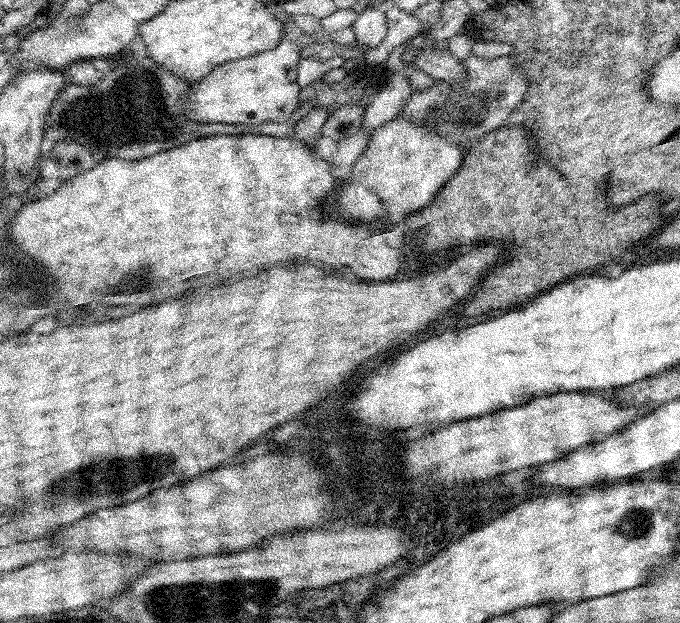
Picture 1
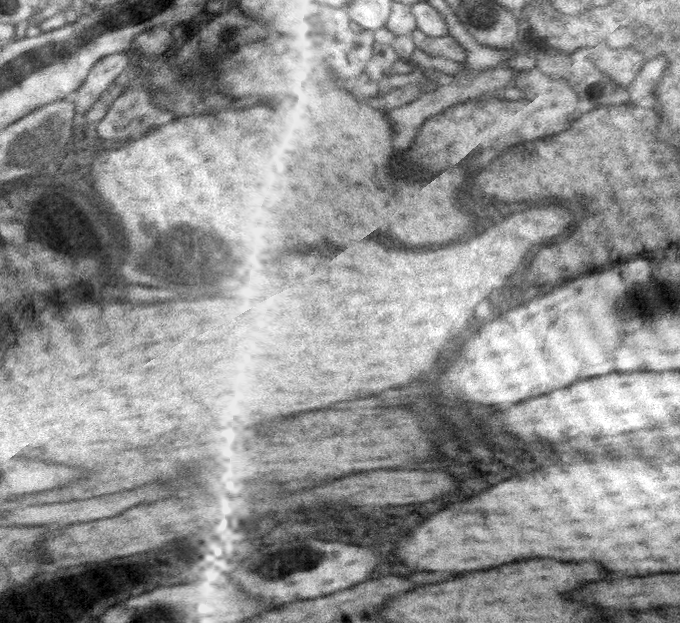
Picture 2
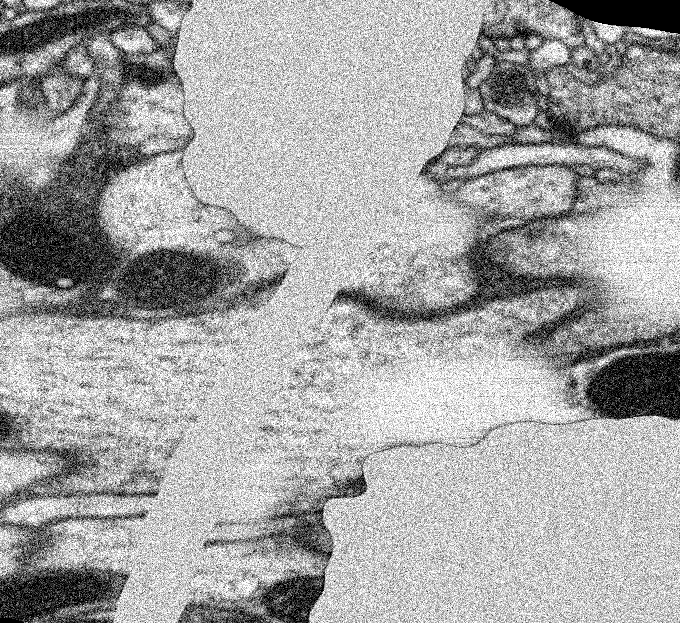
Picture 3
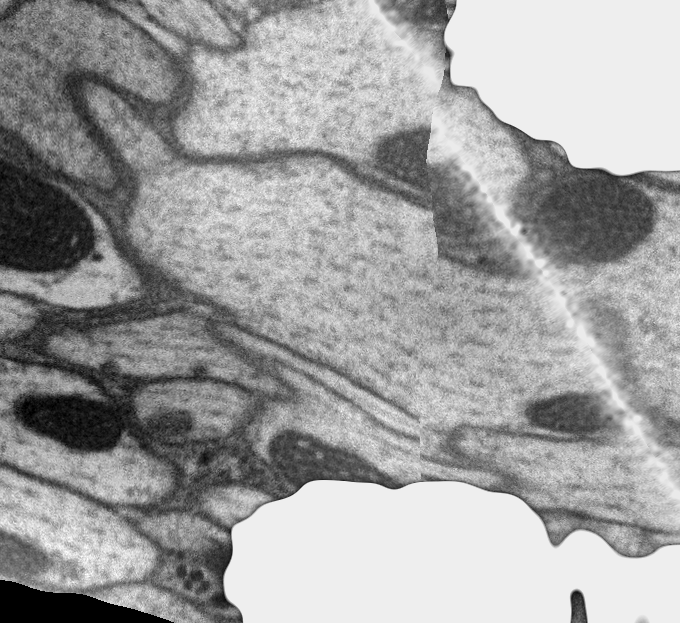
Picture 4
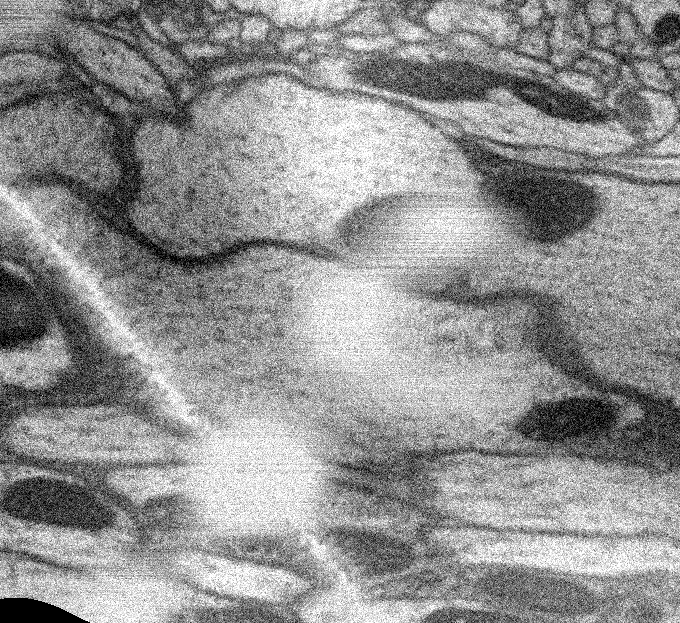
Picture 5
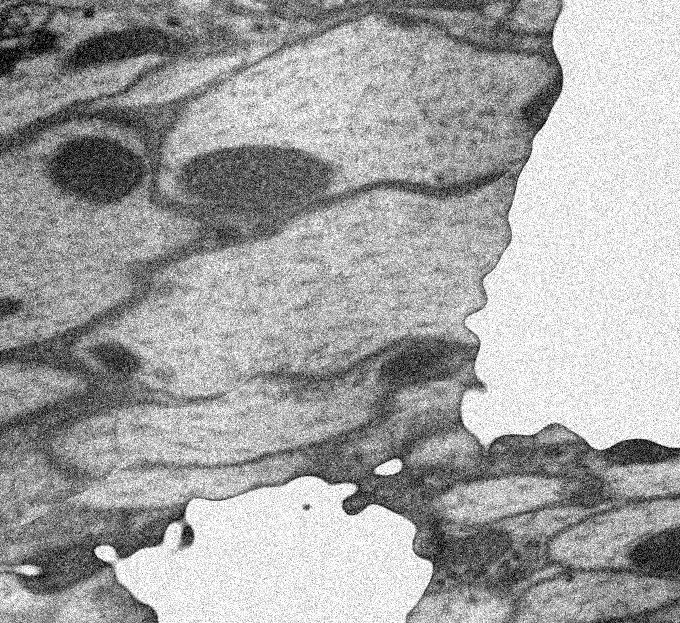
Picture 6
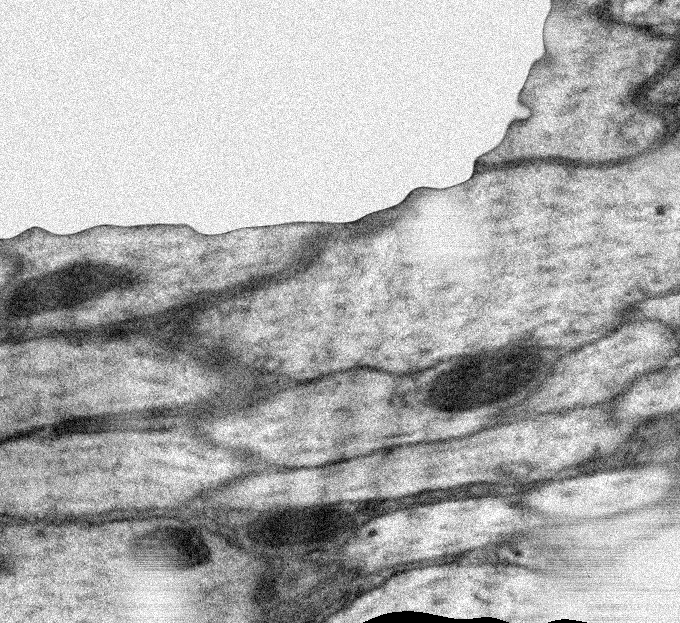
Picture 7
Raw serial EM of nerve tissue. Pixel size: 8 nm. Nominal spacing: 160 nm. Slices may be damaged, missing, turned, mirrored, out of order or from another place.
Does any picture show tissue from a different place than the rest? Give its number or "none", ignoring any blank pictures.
none

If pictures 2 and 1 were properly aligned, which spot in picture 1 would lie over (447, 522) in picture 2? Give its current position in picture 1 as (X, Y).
(456, 580)

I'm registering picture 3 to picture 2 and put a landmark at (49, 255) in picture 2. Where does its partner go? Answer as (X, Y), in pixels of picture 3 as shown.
(13, 280)

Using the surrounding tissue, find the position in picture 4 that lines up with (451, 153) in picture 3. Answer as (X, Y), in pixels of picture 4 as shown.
(266, 10)

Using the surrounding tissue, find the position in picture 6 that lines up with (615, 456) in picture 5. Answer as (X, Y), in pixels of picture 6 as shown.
(59, 398)

